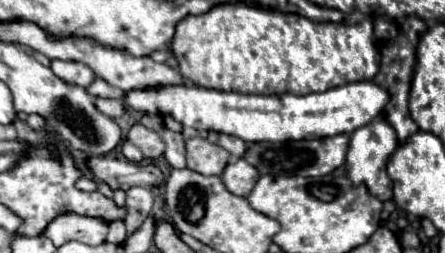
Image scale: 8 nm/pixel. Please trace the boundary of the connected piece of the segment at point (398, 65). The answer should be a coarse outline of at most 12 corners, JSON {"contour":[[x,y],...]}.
{"contour":[[408,17],[408,37],[380,47],[372,79],[390,93],[384,117],[400,143],[418,133],[408,111],[414,45],[426,33]]}

